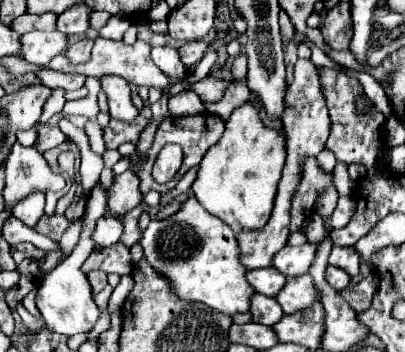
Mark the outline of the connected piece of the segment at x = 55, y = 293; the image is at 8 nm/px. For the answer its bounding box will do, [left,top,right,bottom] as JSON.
[36,186,108,334]

